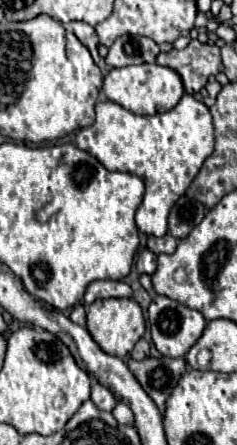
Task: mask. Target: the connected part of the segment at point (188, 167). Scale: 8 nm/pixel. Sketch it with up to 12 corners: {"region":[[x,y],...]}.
{"region":[[106,100],[74,144],[146,184],[136,224],[170,208],[214,150],[206,104],[132,114]]}

